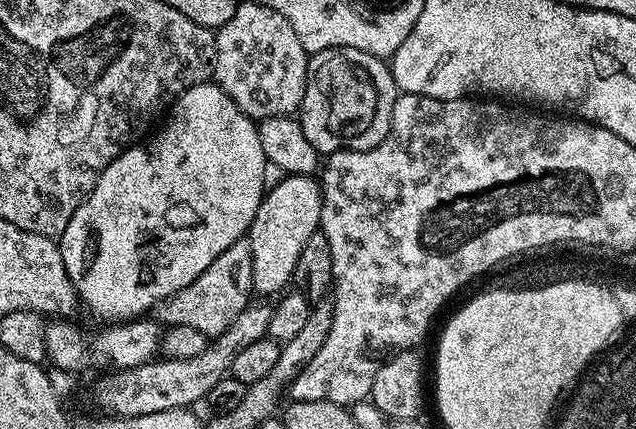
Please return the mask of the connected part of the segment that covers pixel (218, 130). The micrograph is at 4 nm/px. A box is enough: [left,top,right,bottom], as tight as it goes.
[58,80,269,320]

